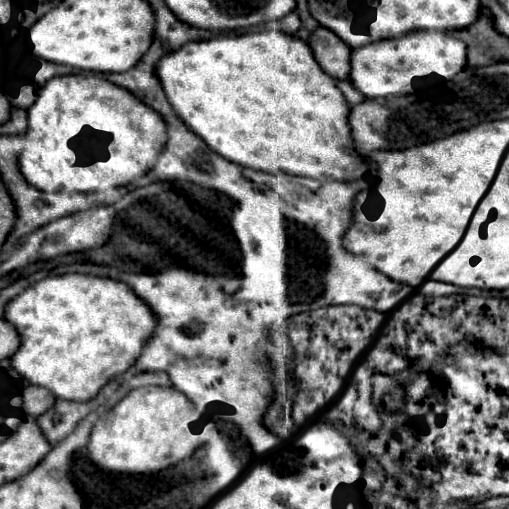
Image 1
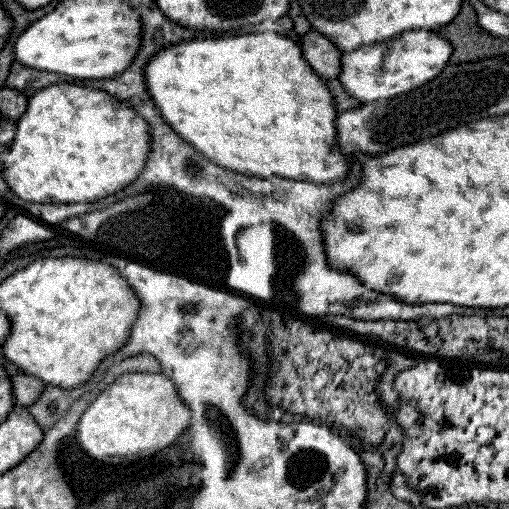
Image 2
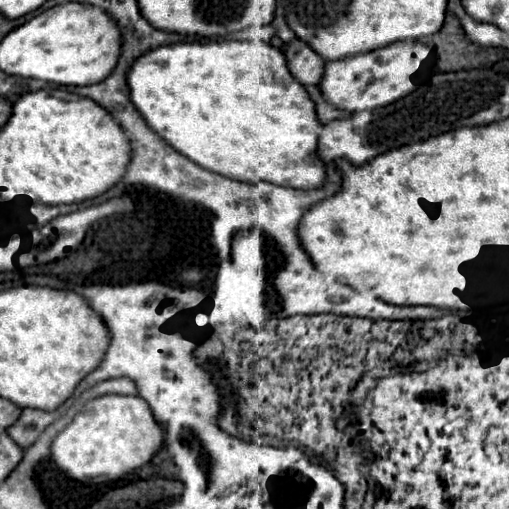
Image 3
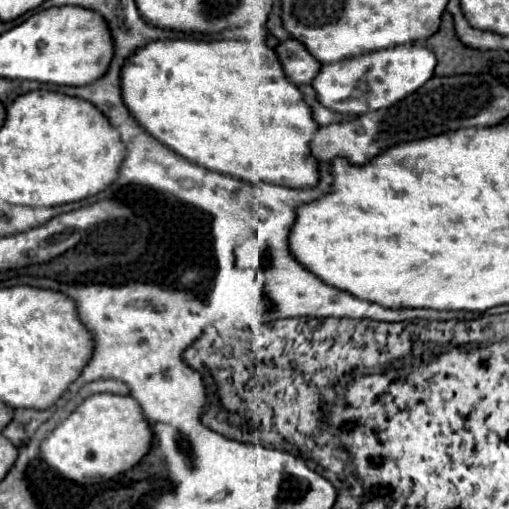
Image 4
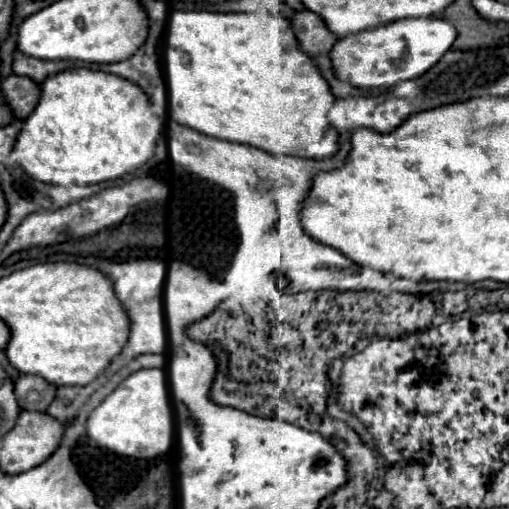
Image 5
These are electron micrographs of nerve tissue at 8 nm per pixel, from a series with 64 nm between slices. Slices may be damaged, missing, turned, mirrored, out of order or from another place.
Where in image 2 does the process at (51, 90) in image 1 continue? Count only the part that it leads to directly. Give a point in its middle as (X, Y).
(75, 143)

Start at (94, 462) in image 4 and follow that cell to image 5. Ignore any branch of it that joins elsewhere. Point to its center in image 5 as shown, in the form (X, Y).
(151, 413)

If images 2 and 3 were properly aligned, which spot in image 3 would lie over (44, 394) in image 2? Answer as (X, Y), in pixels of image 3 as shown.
(26, 415)

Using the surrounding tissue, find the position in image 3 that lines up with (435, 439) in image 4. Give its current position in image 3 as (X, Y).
(436, 438)

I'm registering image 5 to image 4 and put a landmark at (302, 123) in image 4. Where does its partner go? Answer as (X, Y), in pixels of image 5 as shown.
(324, 95)

